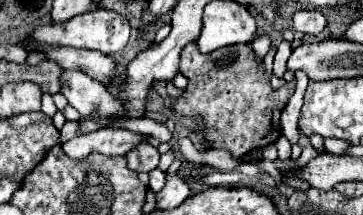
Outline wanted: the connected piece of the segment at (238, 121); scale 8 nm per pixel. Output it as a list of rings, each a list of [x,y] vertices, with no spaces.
[[[190,43],[182,49],[180,73],[190,83],[182,97],[172,101],[172,107],[182,117],[202,117],[204,137],[212,149],[226,149],[232,151],[234,157],[242,157],[252,149],[276,143],[282,135],[280,113],[294,93],[296,81],[286,82],[280,89],[272,89],[262,61],[256,59],[254,49],[248,43],[228,45],[208,55],[202,55],[198,45]]]

